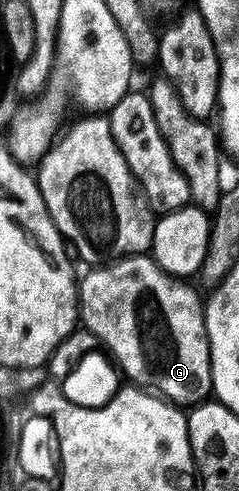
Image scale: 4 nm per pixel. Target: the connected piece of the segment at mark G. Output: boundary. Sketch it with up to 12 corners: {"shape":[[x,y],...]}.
{"shape":[[149,254],[95,266],[80,323],[189,409],[212,391],[203,297]]}

